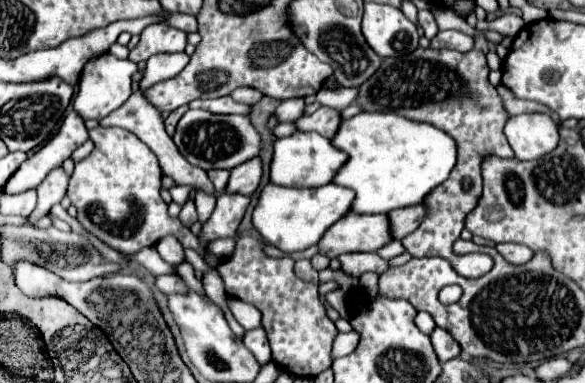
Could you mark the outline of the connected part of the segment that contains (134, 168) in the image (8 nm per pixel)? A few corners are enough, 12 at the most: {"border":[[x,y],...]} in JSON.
{"border":[[90,129],[66,195],[122,253],[200,239],[160,197],[156,155],[132,131]]}

